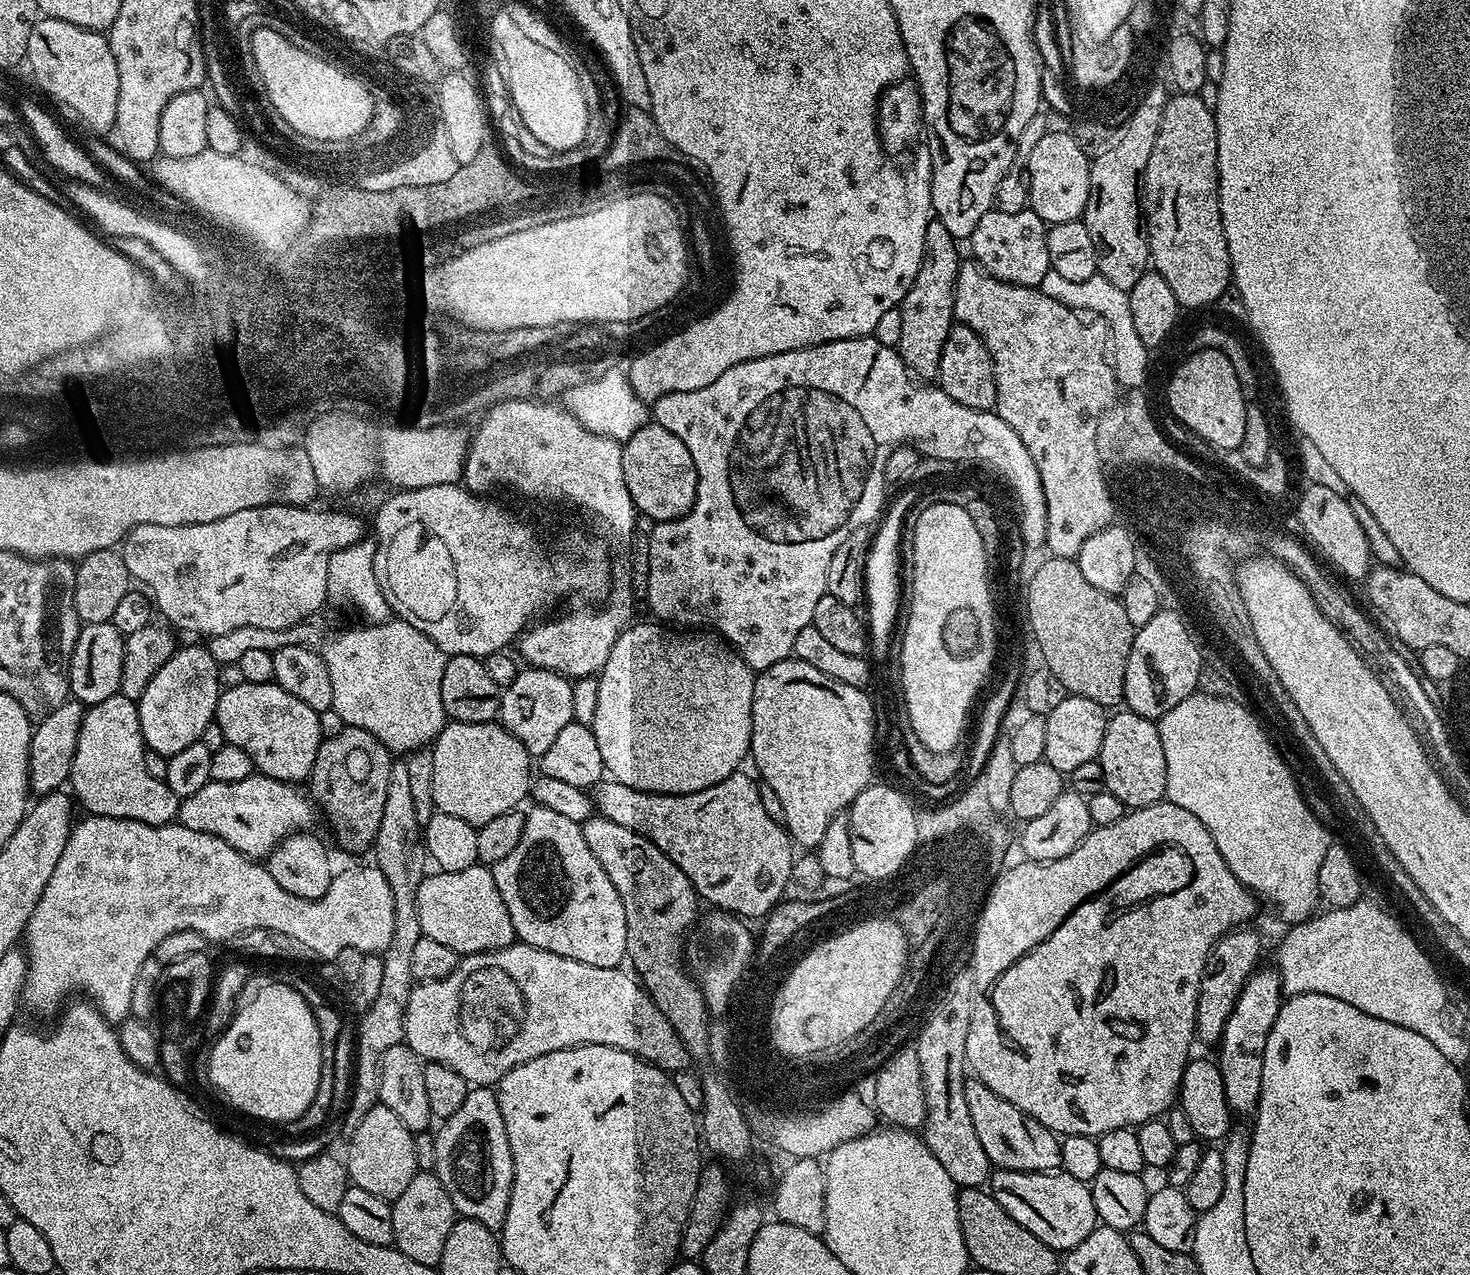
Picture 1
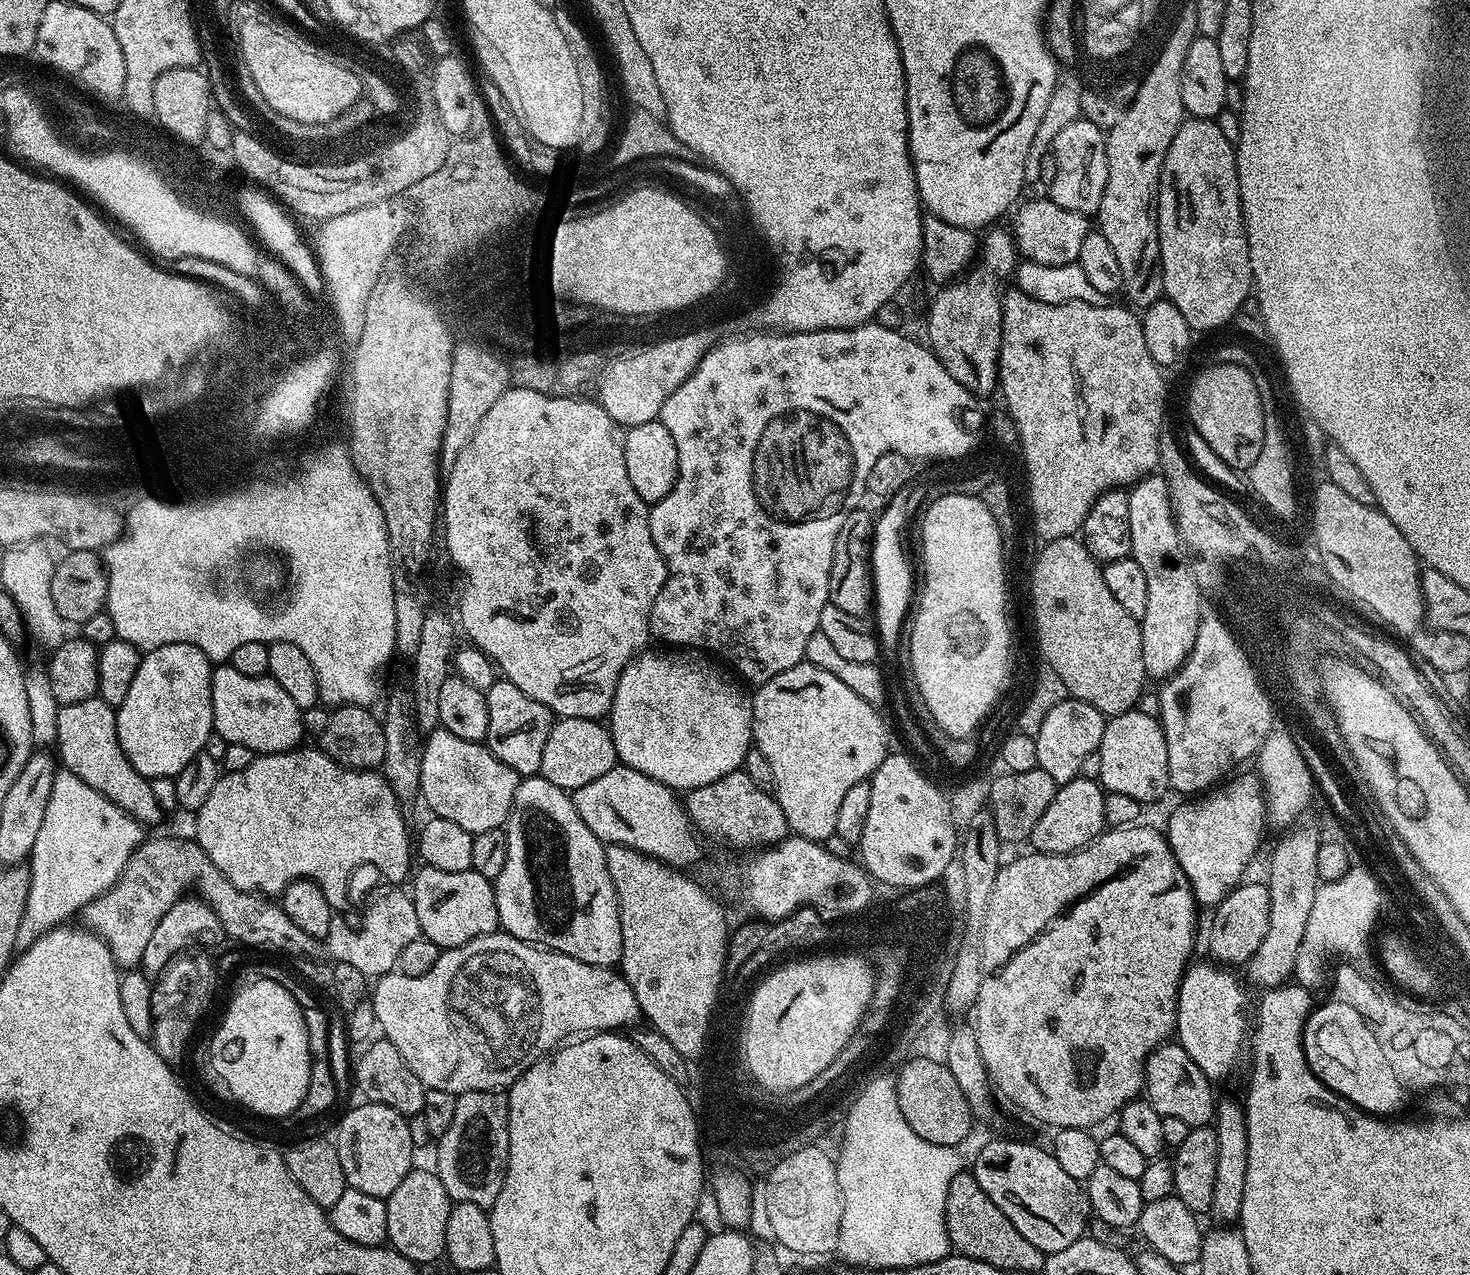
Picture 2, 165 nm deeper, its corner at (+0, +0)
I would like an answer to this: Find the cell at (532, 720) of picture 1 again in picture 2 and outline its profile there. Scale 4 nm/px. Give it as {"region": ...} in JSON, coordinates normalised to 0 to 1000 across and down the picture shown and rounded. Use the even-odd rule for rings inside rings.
{"region":[[[339,532],[331,541],[333,569],[331,586],[339,595],[339,598],[344,598],[347,604],[350,604],[354,610],[363,609],[369,601],[369,588],[371,586],[371,579],[374,579],[374,573],[377,567],[377,560],[369,551],[363,551],[350,535]]]}

